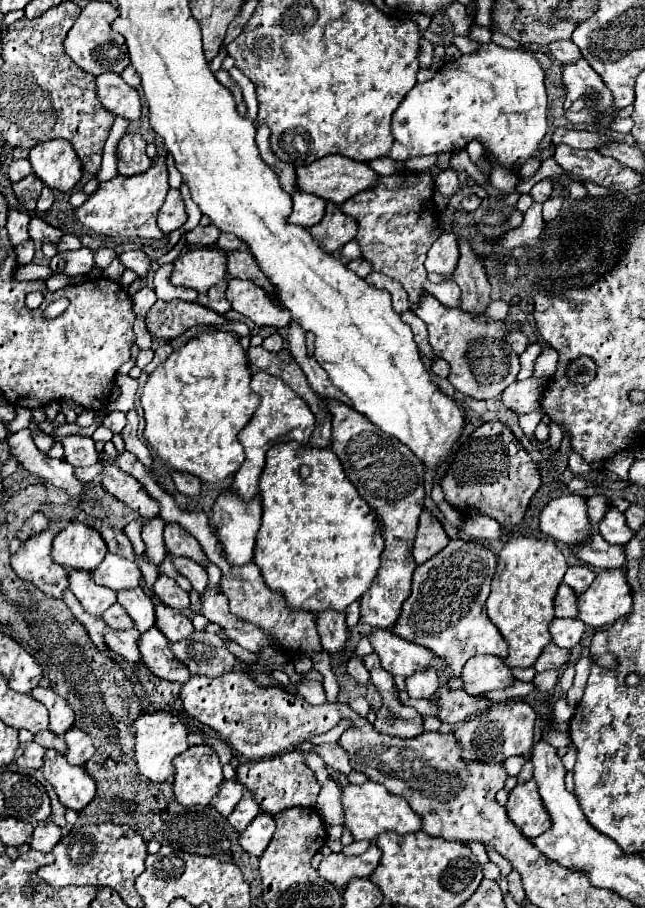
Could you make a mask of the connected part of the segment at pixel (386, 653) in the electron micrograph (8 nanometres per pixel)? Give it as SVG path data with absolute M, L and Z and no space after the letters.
M372 629L368 637L388 673L410 677L426 669L436 669L436 673L444 677L444 671L448 665L444 663L444 659L440 659L426 647L394 637L388 629Z

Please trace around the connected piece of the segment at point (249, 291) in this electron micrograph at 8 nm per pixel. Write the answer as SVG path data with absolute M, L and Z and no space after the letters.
M232 279L228 283L226 297L234 311L250 317L256 325L282 329L290 323L290 311L282 307L272 295L268 295L256 283L244 279Z

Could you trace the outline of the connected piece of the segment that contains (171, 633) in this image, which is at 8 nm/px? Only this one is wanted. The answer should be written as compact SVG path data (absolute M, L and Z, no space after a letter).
M146 591L154 603L156 603L156 627L170 639L170 641L182 641L182 639L188 639L188 635L194 633L194 625L190 619L186 619L184 615L180 615L178 611L166 607L164 603L160 603L154 593Z

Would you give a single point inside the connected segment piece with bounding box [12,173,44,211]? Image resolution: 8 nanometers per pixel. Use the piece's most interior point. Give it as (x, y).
(28, 190)

